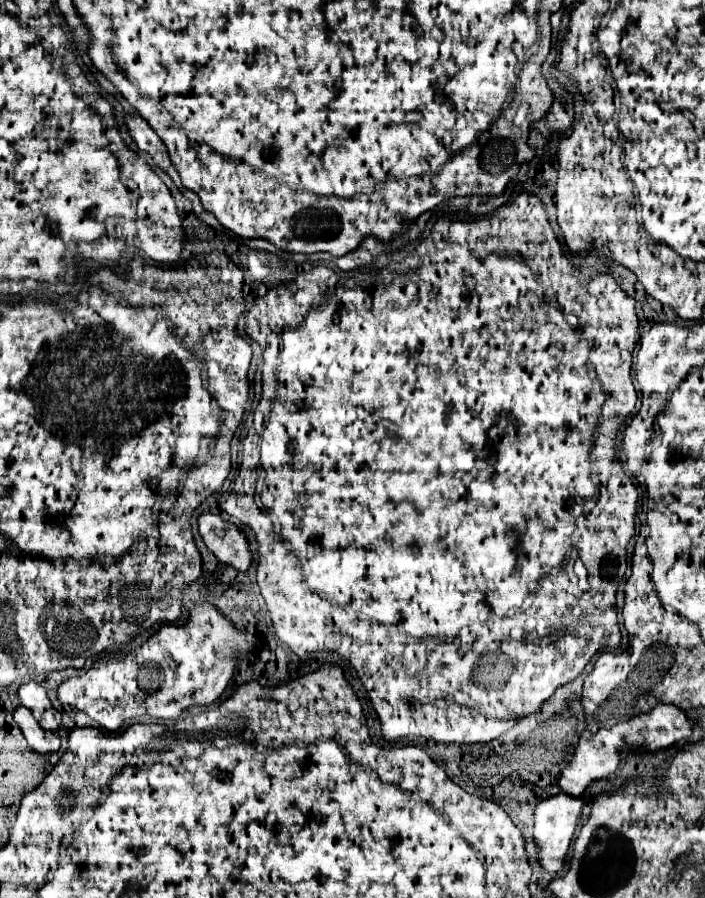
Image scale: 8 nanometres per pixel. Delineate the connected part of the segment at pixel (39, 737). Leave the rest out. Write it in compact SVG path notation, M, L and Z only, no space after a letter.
M18 706L14 710L14 722L20 726L22 734L28 740L28 746L38 752L38 754L50 754L50 752L58 752L60 748L60 738L56 732L48 732L42 730L40 724L36 724L32 712L28 712L28 708Z

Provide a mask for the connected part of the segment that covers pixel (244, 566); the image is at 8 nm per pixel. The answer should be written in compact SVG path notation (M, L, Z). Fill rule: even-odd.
M202 514L198 518L198 524L204 544L222 564L228 564L240 572L246 572L250 568L250 542L240 526L222 520L222 516L216 514Z

